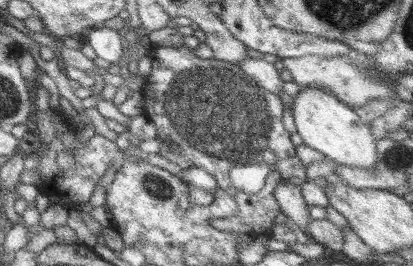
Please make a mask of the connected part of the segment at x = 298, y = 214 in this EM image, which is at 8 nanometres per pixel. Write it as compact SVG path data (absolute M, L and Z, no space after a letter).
M279 180L273 196L277 199L281 212L288 216L295 226L303 230L312 221L300 186L291 184L287 180Z

